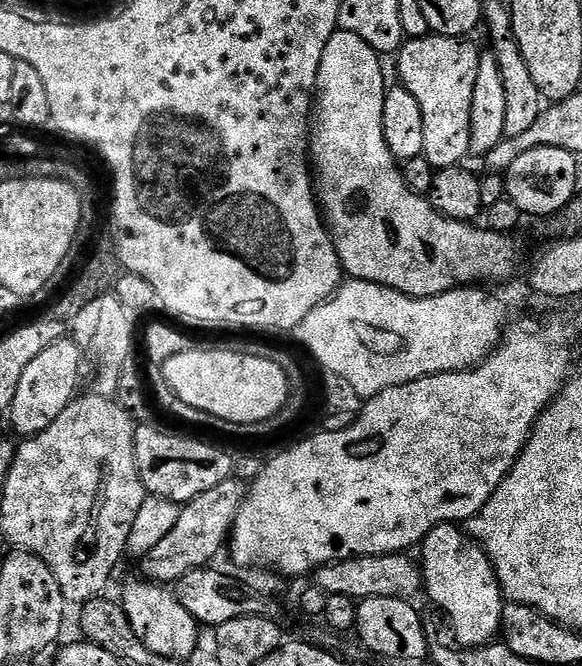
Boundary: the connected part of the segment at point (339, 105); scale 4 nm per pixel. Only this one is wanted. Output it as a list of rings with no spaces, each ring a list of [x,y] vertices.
[[[338,30],[332,35],[330,42],[326,42],[326,50],[322,54],[322,62],[318,66],[318,78],[314,93],[314,127],[310,132],[310,164],[314,169],[314,191],[318,197],[318,204],[322,209],[326,227],[332,237],[332,245],[336,247],[340,267],[353,280],[368,280],[371,284],[381,284],[407,296],[437,296],[443,292],[459,289],[461,286],[470,286],[470,276],[464,276],[464,258],[456,258],[456,254],[454,254],[452,219],[436,210],[428,198],[412,192],[404,181],[404,173],[399,163],[384,164],[384,156],[391,157],[392,151],[386,142],[386,134],[382,130],[386,83],[384,84],[384,68],[380,65],[380,60],[382,60],[381,53],[374,51],[366,42],[362,42],[362,38],[358,38],[358,34]]]

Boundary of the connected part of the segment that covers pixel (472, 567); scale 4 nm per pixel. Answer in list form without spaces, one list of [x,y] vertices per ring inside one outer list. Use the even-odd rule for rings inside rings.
[[[455,523],[439,524],[422,541],[423,591],[456,623],[461,645],[478,648],[497,639],[506,597],[500,590],[494,566],[484,549]]]

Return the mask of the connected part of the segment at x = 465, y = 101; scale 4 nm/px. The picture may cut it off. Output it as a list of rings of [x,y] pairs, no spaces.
[[[427,34],[417,40],[409,39],[398,53],[400,59],[399,83],[422,106],[424,115],[424,155],[436,170],[452,170],[463,156],[469,155],[470,146],[470,102],[474,98],[474,78],[478,78],[478,62],[482,55],[471,39],[458,36]]]

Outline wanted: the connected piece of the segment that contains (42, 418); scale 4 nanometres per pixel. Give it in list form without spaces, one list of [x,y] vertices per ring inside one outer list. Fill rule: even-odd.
[[[65,338],[46,346],[46,350],[42,350],[42,354],[38,354],[38,358],[26,366],[10,409],[12,428],[20,438],[45,432],[58,418],[58,414],[62,414],[62,410],[66,410],[77,399],[76,387],[80,384],[80,363],[83,360],[79,346],[71,338]]]

